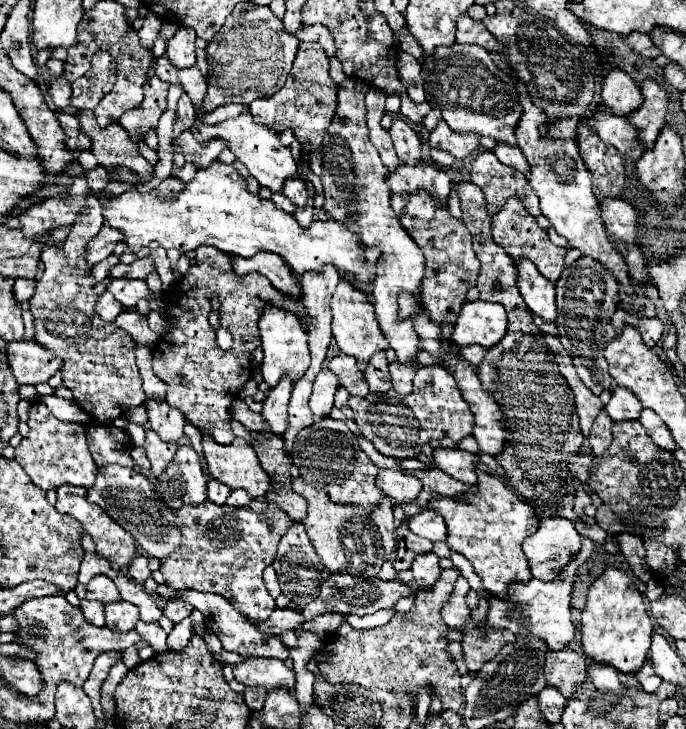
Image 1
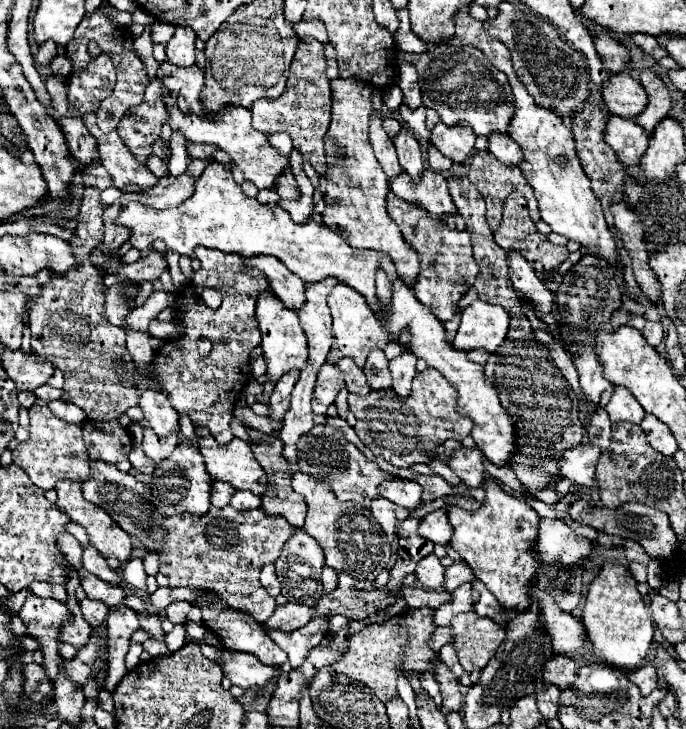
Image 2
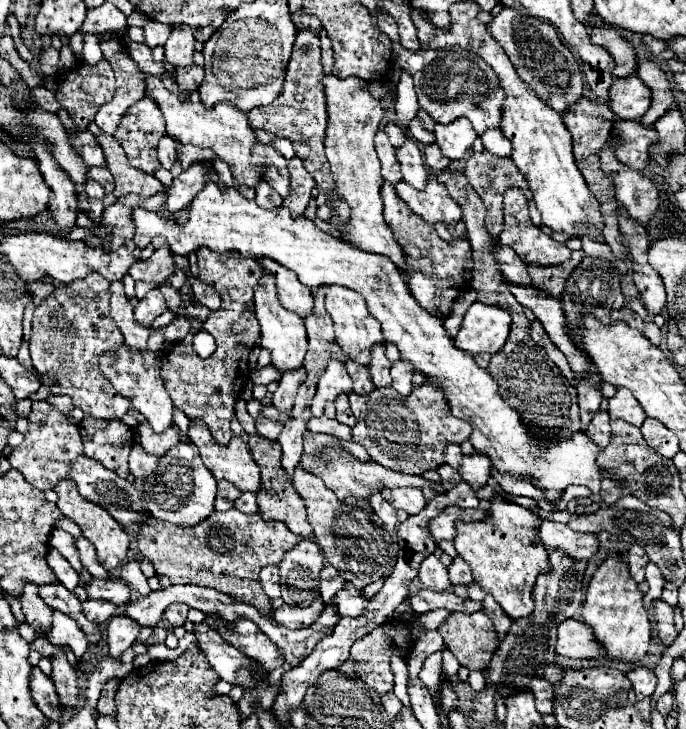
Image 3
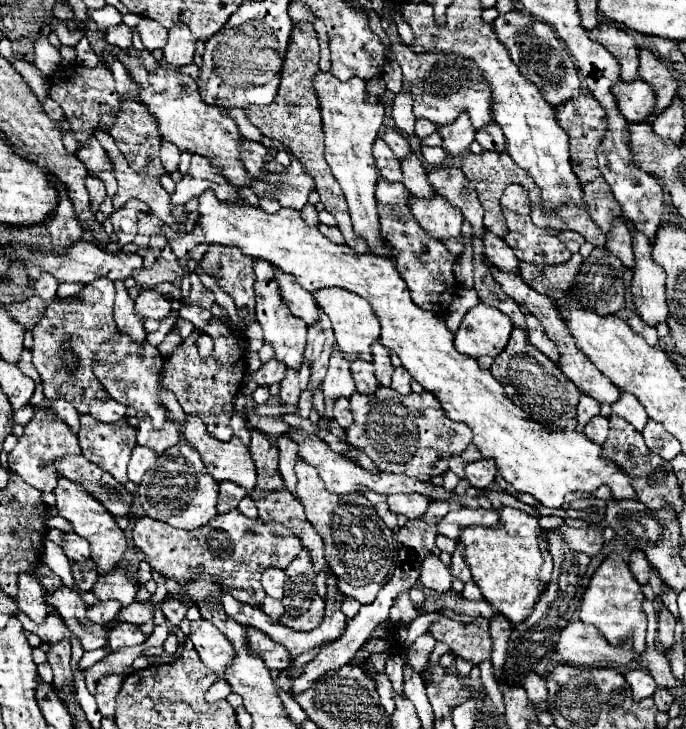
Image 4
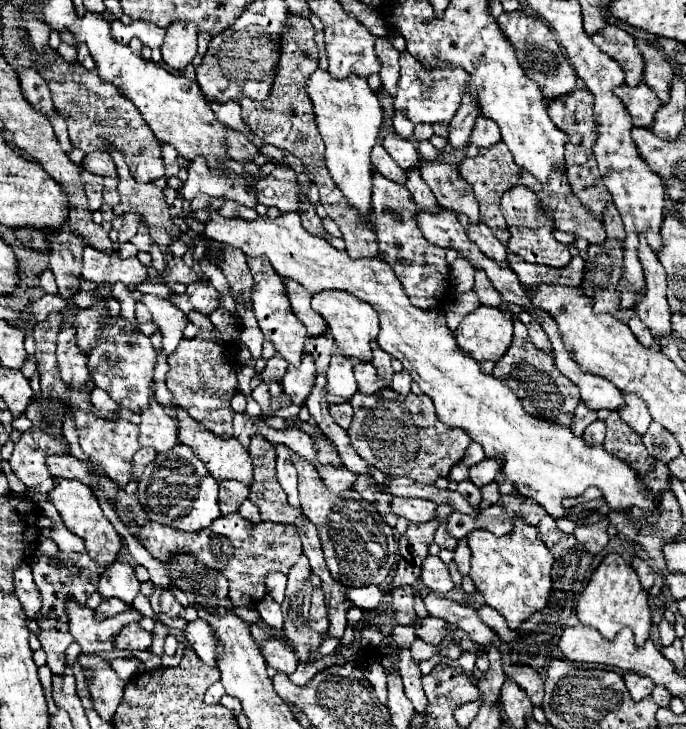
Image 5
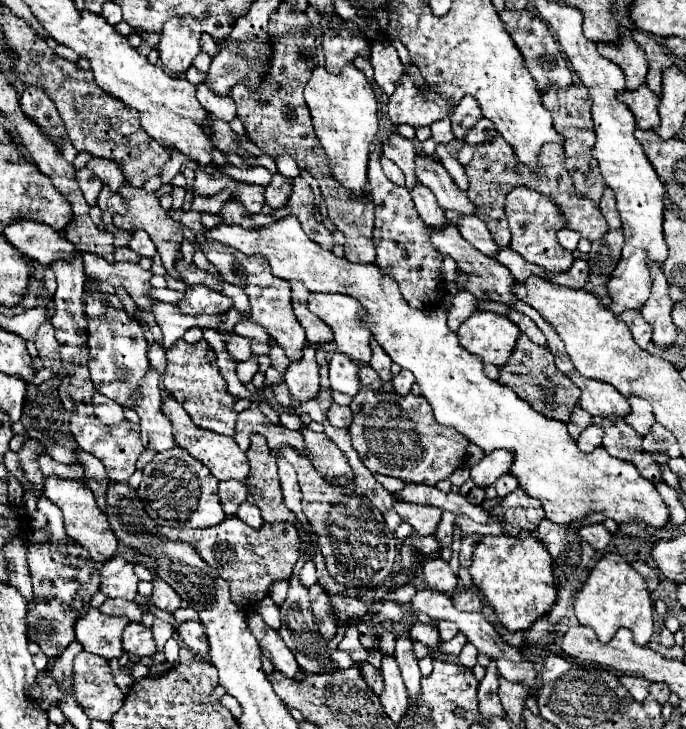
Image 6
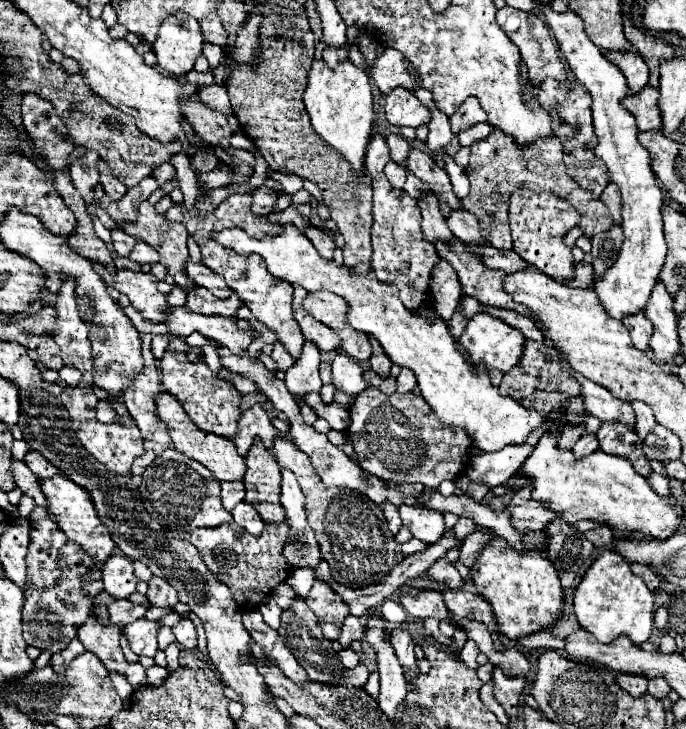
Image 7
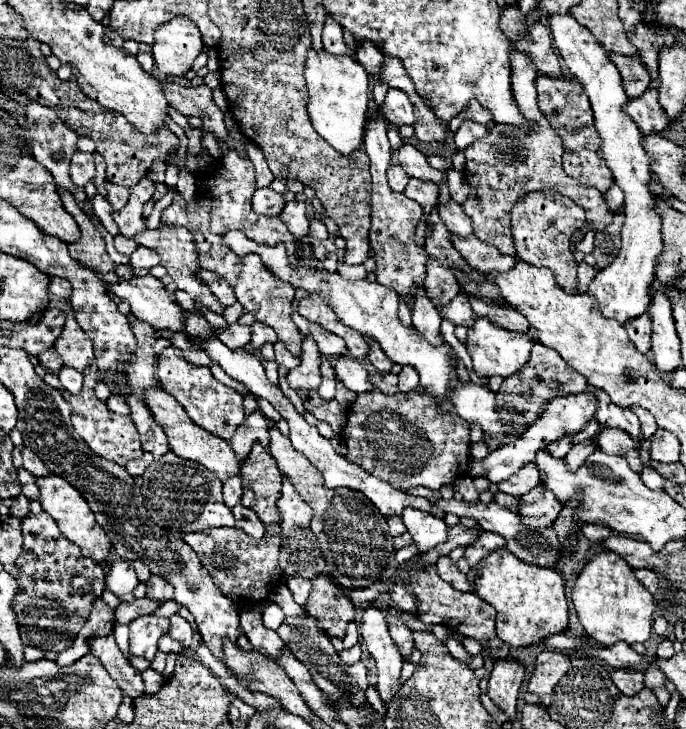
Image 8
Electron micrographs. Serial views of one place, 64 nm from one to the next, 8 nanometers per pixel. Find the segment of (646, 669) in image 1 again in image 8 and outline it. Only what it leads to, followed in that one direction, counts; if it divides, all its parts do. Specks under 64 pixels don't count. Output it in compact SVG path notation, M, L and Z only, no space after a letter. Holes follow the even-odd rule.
M614 670L612 680L626 696L636 696L644 688L644 672L640 670Z

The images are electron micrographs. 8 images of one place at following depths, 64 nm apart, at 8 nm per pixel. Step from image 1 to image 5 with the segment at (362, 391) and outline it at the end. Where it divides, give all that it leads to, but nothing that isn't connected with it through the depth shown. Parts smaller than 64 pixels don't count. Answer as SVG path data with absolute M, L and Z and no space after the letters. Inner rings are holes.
M358 362L354 366L354 374L356 374L356 382L358 382L358 390L364 394L374 394L380 388L384 388L386 384L378 380L376 376L376 368L370 362Z

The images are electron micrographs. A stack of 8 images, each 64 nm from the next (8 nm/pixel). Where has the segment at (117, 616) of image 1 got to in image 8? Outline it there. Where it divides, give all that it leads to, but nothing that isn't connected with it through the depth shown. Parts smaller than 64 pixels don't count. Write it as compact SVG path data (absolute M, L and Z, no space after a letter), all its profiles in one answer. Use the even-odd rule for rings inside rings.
M140 616L130 624L130 652L134 656L144 656L154 660L158 650L158 638L162 632L168 632L168 618L158 616Z

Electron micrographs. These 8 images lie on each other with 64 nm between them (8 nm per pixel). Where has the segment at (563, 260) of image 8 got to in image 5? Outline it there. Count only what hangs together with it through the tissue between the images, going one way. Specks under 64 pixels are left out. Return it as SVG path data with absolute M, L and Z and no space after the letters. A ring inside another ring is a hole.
M516 186L510 188L508 192L504 192L502 196L502 214L506 218L508 230L510 230L510 240L506 244L506 248L514 254L518 254L520 258L524 258L526 262L536 262L536 264L546 264L546 266L566 266L572 256L568 252L568 248L564 244L560 244L554 236L552 236L552 222L546 220L540 212L538 212L538 204L536 204L536 194L526 188L526 186Z

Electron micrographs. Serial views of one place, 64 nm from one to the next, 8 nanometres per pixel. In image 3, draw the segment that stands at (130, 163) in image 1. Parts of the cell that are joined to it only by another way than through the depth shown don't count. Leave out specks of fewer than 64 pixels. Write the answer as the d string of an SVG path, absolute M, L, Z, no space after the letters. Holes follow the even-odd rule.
M90 124L88 128L96 136L98 144L102 146L104 156L106 156L106 168L112 172L116 180L116 188L114 188L116 198L126 196L130 192L140 194L140 196L154 196L156 192L164 192L164 186L160 180L156 180L152 174L140 172L138 168L130 166L128 156L124 156L124 150L120 148L120 142L114 136L104 134L94 124Z

